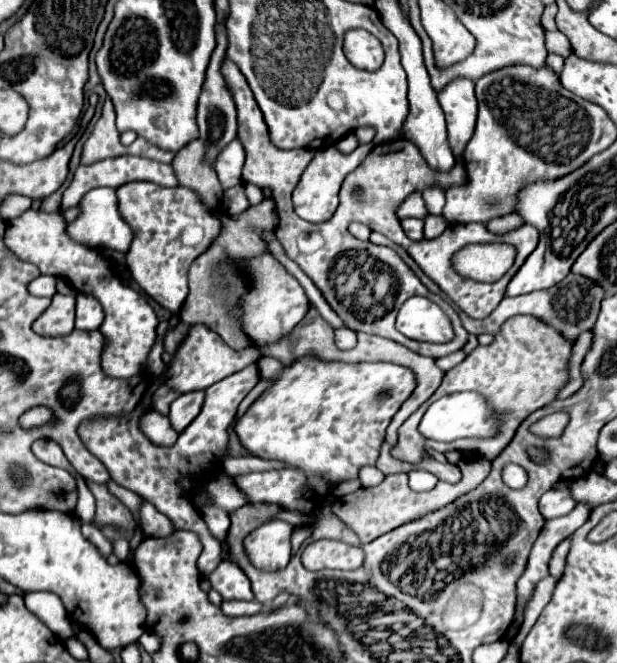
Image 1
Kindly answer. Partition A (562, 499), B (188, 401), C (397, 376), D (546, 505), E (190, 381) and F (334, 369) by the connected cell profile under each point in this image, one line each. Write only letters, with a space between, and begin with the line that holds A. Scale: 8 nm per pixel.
A D
B
C F
E

